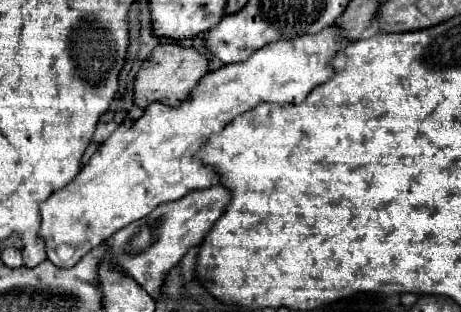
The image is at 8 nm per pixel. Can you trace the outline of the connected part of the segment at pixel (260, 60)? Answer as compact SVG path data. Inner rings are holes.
M326 27L316 35L302 35L292 41L276 41L268 43L252 57L236 65L224 65L198 81L192 89L192 97L188 97L178 107L168 107L162 103L152 103L144 109L142 117L136 121L124 121L118 129L98 147L98 151L84 163L82 171L76 175L72 183L54 191L42 203L42 225L40 225L40 239L44 239L46 255L56 267L72 267L80 257L84 257L92 247L104 243L110 235L118 229L146 217L154 211L160 203L176 201L196 189L206 189L216 179L216 173L206 167L198 157L196 151L208 141L210 135L222 131L236 115L254 109L258 103L278 103L278 105L296 105L306 99L306 95L328 77L332 77L332 69L328 63L334 55L346 47L350 41L340 37L342 29Z

